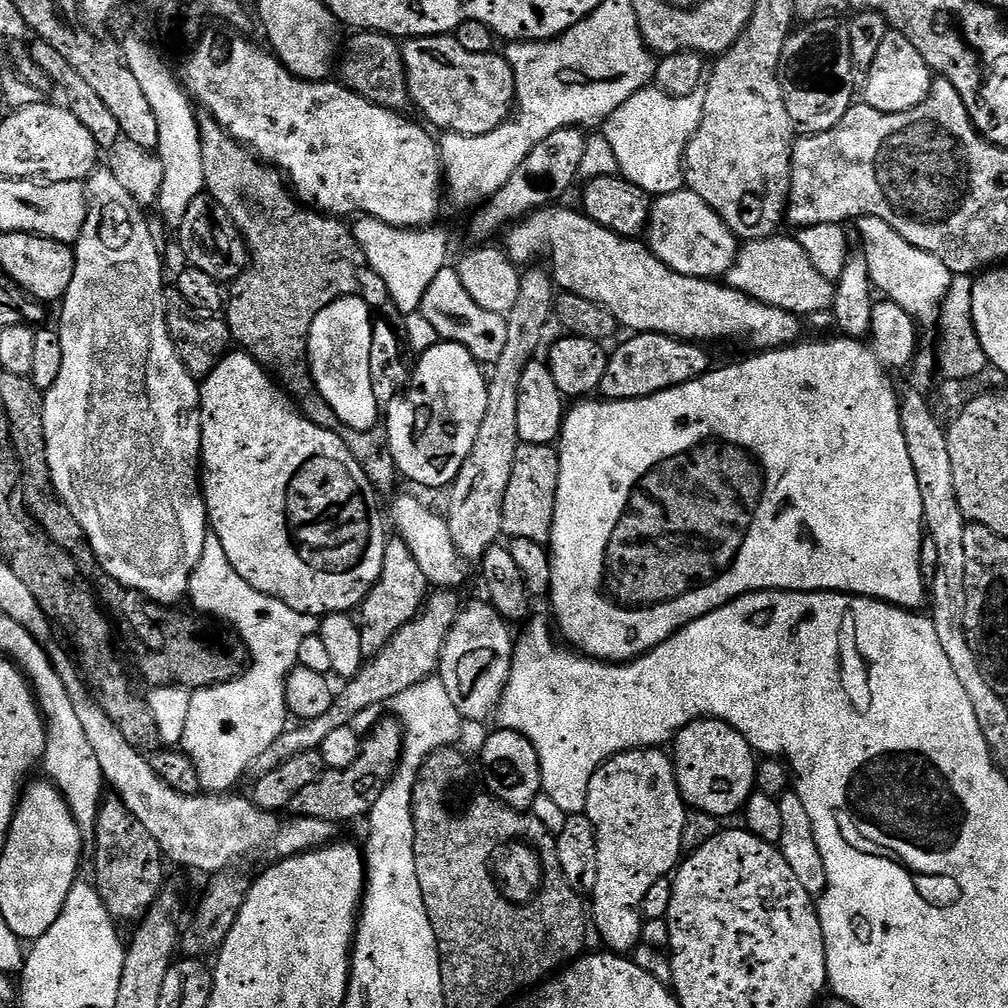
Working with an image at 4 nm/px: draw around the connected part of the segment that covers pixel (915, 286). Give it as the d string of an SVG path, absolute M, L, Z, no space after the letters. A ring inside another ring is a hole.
M861 216L858 227L860 236L864 239L862 251L868 260L868 279L872 281L872 287L877 293L885 292L888 295L885 297L891 303L897 304L899 308L905 308L912 318L928 315L939 300L941 303L945 299L954 276L946 270L946 266L942 266L942 262L938 262L938 258L934 258L934 254L926 254L926 250L918 250L918 246L910 246L910 242L906 242L906 238L902 238L890 226L886 226L882 218Z

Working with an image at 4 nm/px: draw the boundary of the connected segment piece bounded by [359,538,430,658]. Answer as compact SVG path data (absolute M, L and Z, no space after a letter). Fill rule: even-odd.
M393 538L384 548L380 576L373 584L371 592L364 597L362 605L364 620L359 621L359 626L365 657L375 656L385 644L391 641L392 635L401 626L412 620L421 611L429 588L428 580L418 570L418 564L414 562L410 550L404 545L404 541Z

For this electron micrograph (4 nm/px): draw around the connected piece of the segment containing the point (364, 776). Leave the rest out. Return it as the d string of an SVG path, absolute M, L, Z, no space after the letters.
M395 719L380 720L373 726L373 736L364 736L358 758L345 768L328 768L321 771L316 780L308 786L302 786L298 794L294 794L290 805L292 816L309 816L312 819L329 820L356 820L367 817L368 811L378 802L378 794L400 767L400 755L404 752L404 732Z

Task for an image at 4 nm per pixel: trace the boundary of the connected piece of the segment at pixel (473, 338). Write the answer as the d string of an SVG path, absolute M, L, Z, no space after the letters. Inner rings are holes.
M445 266L428 289L422 294L418 313L426 318L441 341L460 344L481 366L492 366L496 363L503 347L506 346L507 322L501 313L482 310L468 294L462 290L462 282L456 277L455 267Z

